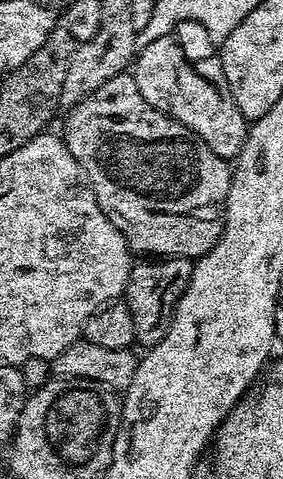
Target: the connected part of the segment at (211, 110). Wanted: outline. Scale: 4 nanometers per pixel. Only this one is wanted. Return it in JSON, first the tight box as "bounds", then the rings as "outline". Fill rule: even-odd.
{"bounds":[134,33,249,160],"outline":[[[175,33],[154,40],[134,59],[134,77],[138,92],[154,108],[178,120],[201,138],[215,154],[226,160],[235,160],[244,147],[249,121],[238,112],[234,100],[217,84],[224,81],[224,69],[219,57],[212,54],[192,54],[188,42],[176,42]]]}

